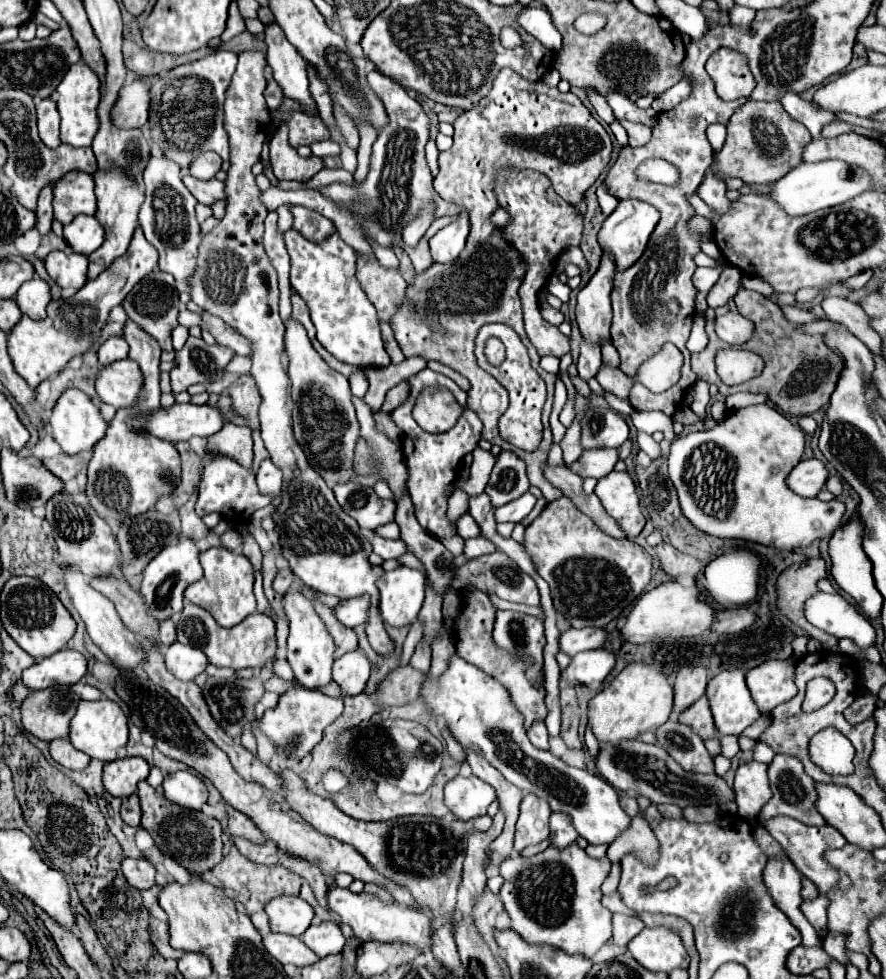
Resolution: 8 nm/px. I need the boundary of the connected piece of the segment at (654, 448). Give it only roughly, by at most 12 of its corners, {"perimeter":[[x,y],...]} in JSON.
{"perimeter":[[640,431],[636,443],[652,459],[658,459],[660,445],[652,435]]}

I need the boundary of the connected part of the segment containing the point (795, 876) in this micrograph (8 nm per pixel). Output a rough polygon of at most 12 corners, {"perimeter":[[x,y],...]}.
{"perimeter":[[772,857],[764,881],[776,905],[802,933],[804,947],[822,939],[800,911],[802,873]]}

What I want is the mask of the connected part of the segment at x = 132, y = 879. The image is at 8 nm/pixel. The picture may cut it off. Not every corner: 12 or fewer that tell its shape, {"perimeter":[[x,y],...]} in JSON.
{"perimeter":[[124,859],[122,873],[140,891],[156,885],[146,859]]}

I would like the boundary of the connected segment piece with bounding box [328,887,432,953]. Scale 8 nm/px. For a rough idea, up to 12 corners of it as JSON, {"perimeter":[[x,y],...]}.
{"perimeter":[[332,887],[328,905],[356,937],[432,951],[424,911]]}

